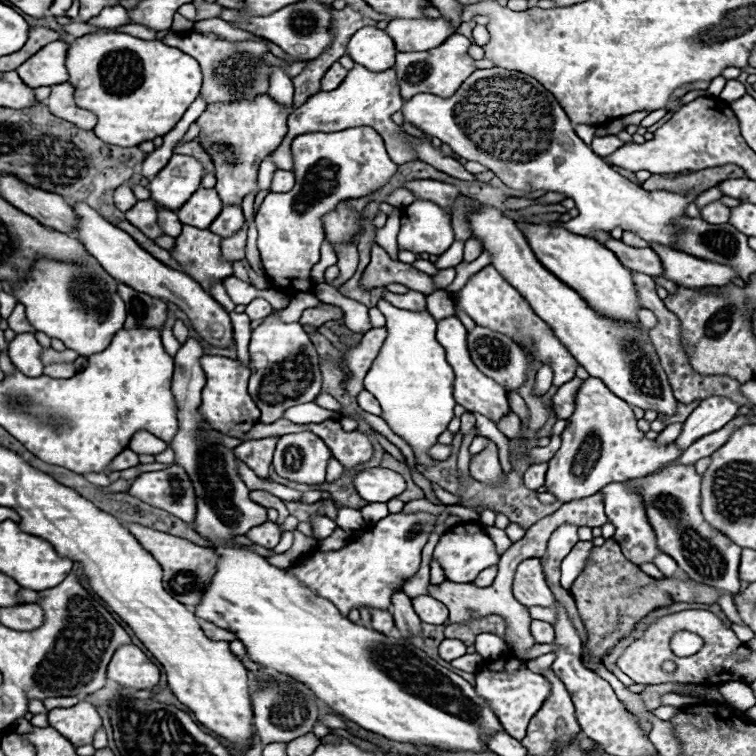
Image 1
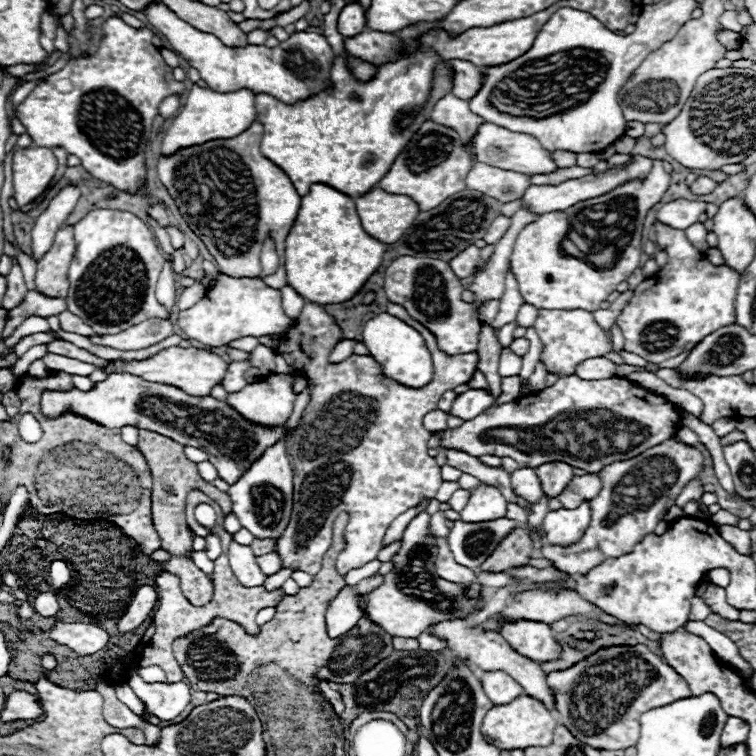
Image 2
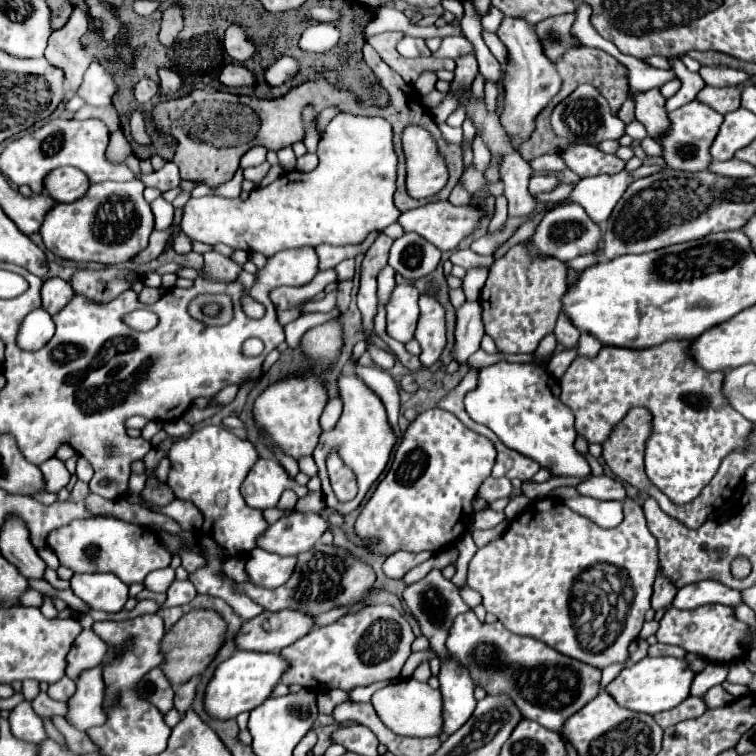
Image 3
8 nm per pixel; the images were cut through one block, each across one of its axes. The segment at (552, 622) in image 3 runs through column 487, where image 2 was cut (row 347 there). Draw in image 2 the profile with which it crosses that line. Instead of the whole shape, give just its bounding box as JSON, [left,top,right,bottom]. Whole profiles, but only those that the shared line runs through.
[534,310,612,374]

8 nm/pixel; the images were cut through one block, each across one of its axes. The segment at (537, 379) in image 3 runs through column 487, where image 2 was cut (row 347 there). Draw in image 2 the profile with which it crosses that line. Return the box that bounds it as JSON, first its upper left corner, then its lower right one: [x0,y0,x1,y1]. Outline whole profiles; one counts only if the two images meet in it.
[362,312,432,388]

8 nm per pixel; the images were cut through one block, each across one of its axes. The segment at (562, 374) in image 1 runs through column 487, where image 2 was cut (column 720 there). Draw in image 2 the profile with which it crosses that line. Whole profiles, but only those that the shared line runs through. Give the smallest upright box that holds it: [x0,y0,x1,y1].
[616,226,740,364]

